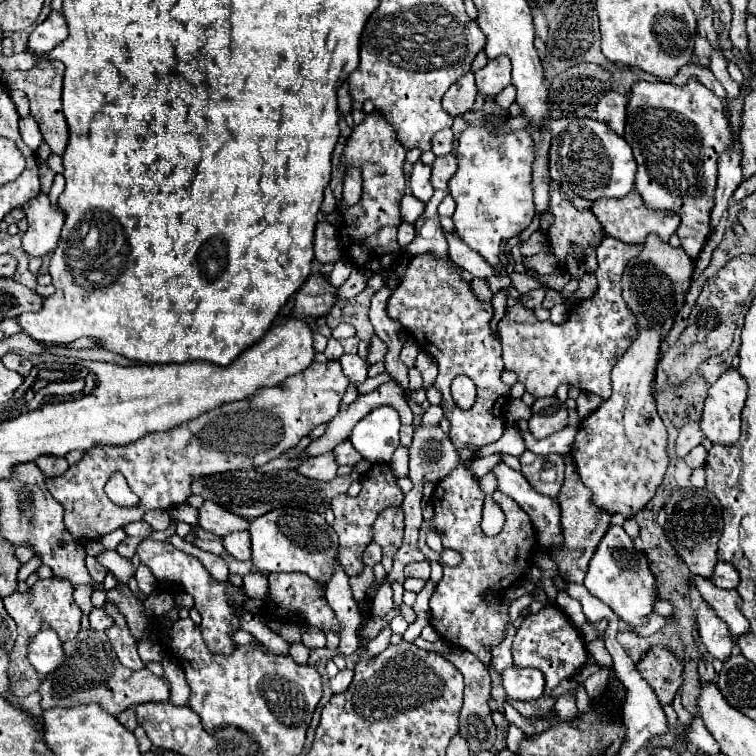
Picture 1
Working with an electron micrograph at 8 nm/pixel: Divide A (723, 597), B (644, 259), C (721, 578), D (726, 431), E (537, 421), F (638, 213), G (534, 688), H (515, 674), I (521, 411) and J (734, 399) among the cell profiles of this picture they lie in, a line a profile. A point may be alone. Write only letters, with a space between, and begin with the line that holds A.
A
B
C
D J
E
F
G H
I

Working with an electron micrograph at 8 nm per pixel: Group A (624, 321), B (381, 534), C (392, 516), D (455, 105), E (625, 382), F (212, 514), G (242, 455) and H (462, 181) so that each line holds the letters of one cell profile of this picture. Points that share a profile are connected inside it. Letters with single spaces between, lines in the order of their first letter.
A
B C
D
E
F
G
H

